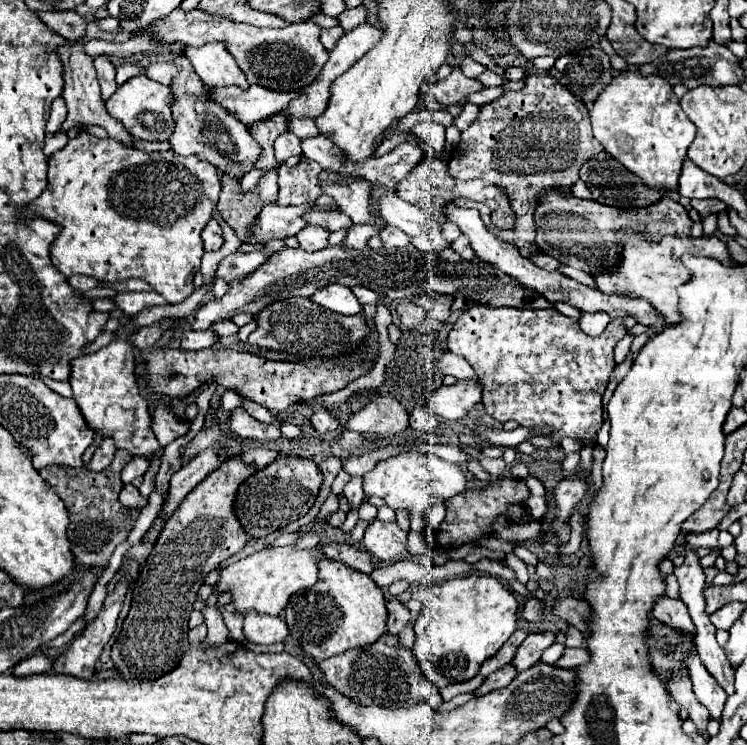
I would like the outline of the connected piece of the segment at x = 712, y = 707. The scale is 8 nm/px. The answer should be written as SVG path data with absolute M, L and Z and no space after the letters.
M692 652L686 658L686 666L688 666L688 672L690 672L690 680L692 680L692 688L694 688L696 700L704 708L708 708L712 718L720 720L728 694L722 692L722 688L718 688L718 684L714 684L714 678L706 672L706 668L700 662L700 658L696 656L696 652Z

